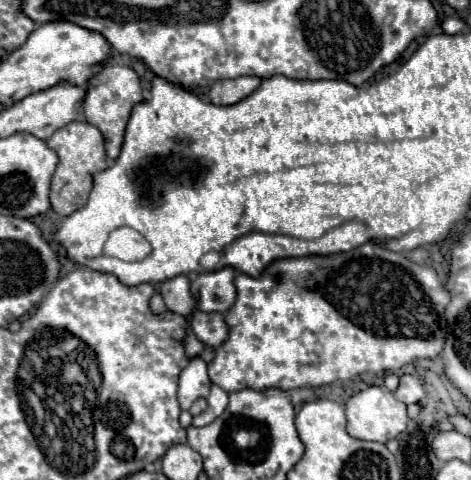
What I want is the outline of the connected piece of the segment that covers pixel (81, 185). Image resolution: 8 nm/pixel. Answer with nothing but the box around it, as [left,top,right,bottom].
[46,121,108,217]

